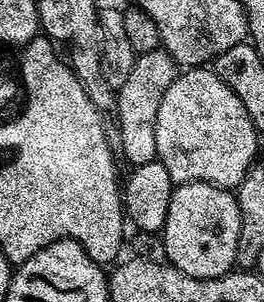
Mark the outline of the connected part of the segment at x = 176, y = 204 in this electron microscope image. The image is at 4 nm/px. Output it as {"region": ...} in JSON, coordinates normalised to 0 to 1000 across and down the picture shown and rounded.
{"region":[[[788,603],[667,613],[640,662],[640,715],[610,765],[629,864],[686,901],[750,921],[864,907],[894,877],[898,795],[913,781],[913,702],[871,626]]]}

